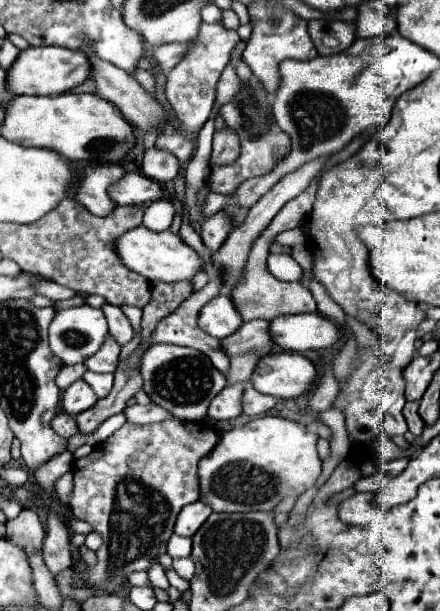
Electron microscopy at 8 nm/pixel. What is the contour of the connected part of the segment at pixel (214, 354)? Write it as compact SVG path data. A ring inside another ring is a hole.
M216 272L214 278L212 278L200 292L194 292L194 294L192 294L188 300L184 300L170 316L166 316L166 318L162 318L162 320L158 322L154 334L150 336L150 344L192 346L192 348L200 350L202 354L206 354L206 356L212 360L212 364L214 364L222 374L226 374L230 362L228 362L228 356L226 356L226 354L222 352L222 348L220 348L220 340L208 336L204 330L200 330L200 326L198 326L198 322L196 322L196 320L198 320L198 314L200 314L200 308L202 308L204 304L208 304L208 300L212 300L214 296L218 296L220 290L222 290L222 276L220 276L220 272Z

